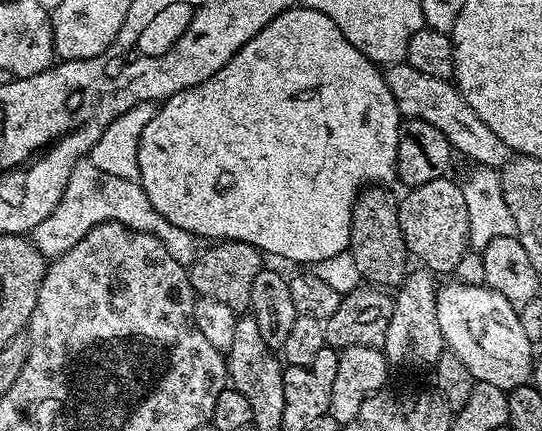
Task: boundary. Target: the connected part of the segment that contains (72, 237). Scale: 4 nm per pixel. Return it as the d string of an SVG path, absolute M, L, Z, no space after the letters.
M81 159L75 165L54 212L32 229L30 239L42 257L51 259L70 250L94 226L106 221L120 222L128 229L154 234L170 251L171 257L185 267L192 263L198 252L198 243L192 233L174 226L155 211L137 180L104 173L89 159Z

